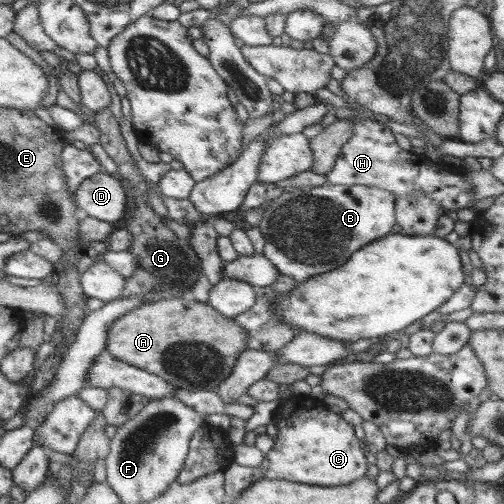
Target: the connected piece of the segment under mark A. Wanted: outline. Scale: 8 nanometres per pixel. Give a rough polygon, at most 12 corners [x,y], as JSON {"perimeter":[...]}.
{"perimeter":[[184,296],[116,317],[106,350],[190,392],[215,391],[246,332]]}

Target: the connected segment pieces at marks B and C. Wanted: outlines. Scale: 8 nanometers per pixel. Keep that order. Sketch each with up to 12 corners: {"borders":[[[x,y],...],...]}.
{"borders":[[[324,183],[267,202],[263,255],[299,283],[396,224],[374,186]],[[293,394],[257,468],[230,464],[237,498],[260,478],[316,487],[367,474],[354,426],[322,400]]]}

